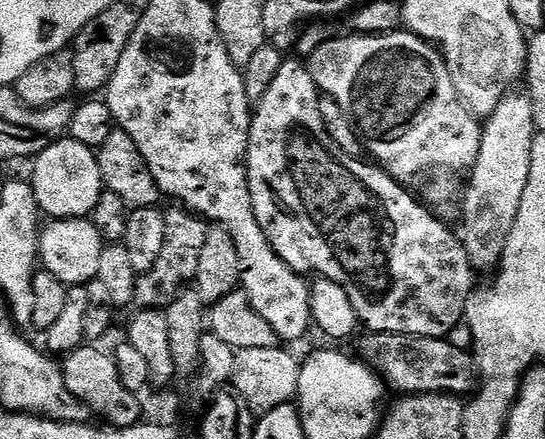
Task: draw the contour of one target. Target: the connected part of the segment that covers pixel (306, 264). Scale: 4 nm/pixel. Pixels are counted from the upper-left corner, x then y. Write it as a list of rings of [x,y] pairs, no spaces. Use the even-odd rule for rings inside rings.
[[[290,59],[283,60],[282,66],[276,72],[276,77],[273,79],[272,83],[269,84],[268,91],[265,92],[264,97],[260,98],[257,103],[253,106],[252,116],[250,119],[250,134],[248,135],[248,151],[246,152],[246,174],[248,175],[248,187],[250,188],[250,194],[252,195],[252,211],[256,211],[256,223],[260,223],[260,231],[264,231],[264,235],[268,239],[268,243],[272,243],[272,249],[276,251],[276,255],[280,255],[280,259],[284,259],[284,263],[288,263],[288,267],[292,267],[292,271],[303,275],[313,275],[315,278],[326,278],[333,281],[333,283],[338,283],[340,287],[344,289],[345,294],[348,295],[349,302],[352,303],[352,307],[355,308],[355,315],[358,316],[359,322],[363,326],[367,325],[365,328],[371,333],[402,333],[404,336],[412,337],[440,337],[449,338],[449,335],[454,327],[464,321],[466,316],[466,304],[470,298],[471,293],[474,292],[476,288],[476,282],[474,282],[474,277],[476,278],[476,271],[470,265],[470,260],[468,259],[468,251],[464,251],[462,242],[460,240],[459,234],[454,233],[441,221],[441,216],[435,215],[421,200],[418,201],[416,198],[410,194],[411,190],[407,186],[403,185],[401,181],[395,181],[385,169],[379,167],[377,164],[369,163],[370,165],[365,165],[365,160],[362,157],[353,157],[348,155],[344,151],[340,151],[340,147],[336,147],[336,143],[332,143],[332,139],[328,135],[328,131],[324,131],[324,119],[320,119],[320,103],[318,98],[320,96],[320,90],[317,83],[312,79],[309,68],[305,64],[302,65],[298,61],[290,61]]]

